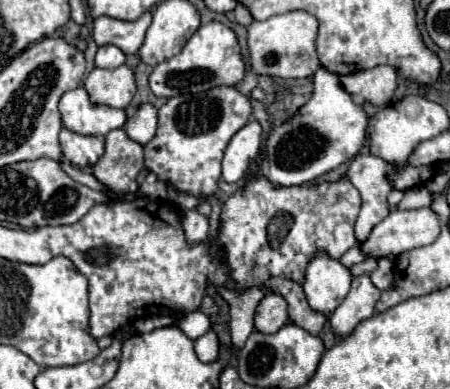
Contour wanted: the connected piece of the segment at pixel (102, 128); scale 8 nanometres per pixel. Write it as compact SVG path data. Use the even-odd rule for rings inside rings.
M83 86L65 92L59 102L59 110L65 128L89 136L105 136L115 128L123 128L127 120L125 110L93 104Z

